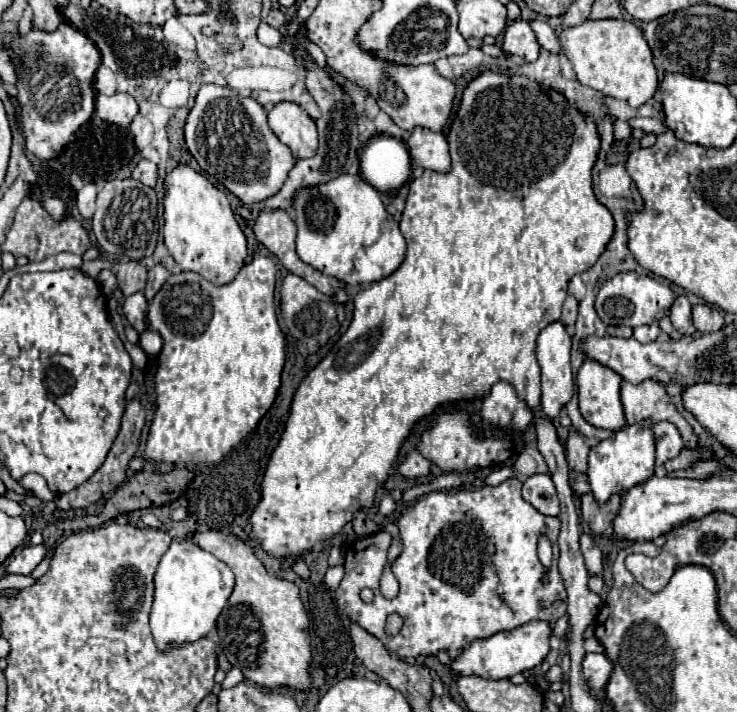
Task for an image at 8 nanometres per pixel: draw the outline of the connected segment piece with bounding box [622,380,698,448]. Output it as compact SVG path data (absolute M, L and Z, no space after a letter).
M624 380L622 382L622 406L624 406L628 424L636 424L642 420L652 420L652 422L668 420L678 428L686 446L690 448L696 446L698 440L692 432L692 426L678 412L678 408L674 406L672 398L666 394L662 384L654 380L646 380L642 384L630 384Z

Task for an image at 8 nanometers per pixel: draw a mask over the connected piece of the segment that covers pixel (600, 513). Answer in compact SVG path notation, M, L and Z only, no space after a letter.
M586 494L580 498L582 502L582 520L590 526L590 530L596 536L602 538L612 538L614 528L612 520L616 518L616 512L620 508L620 496L614 494L606 504L596 504L592 494Z

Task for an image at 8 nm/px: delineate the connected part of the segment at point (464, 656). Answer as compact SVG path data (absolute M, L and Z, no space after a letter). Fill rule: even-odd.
M536 620L536 622L528 622L520 628L514 628L510 632L498 632L490 638L480 638L480 640L472 640L472 644L468 644L452 662L450 662L450 670L458 676L480 676L480 678L492 678L492 680L500 680L500 678L512 678L518 672L526 672L532 670L534 666L538 666L548 650L550 650L550 626L548 622Z

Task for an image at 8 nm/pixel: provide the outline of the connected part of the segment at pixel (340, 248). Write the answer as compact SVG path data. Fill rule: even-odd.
M342 174L326 184L304 188L292 200L292 216L298 226L296 250L298 256L326 276L334 276L344 284L372 284L390 276L406 256L406 240L398 222L390 218L381 199L381 193L370 186L360 174Z

